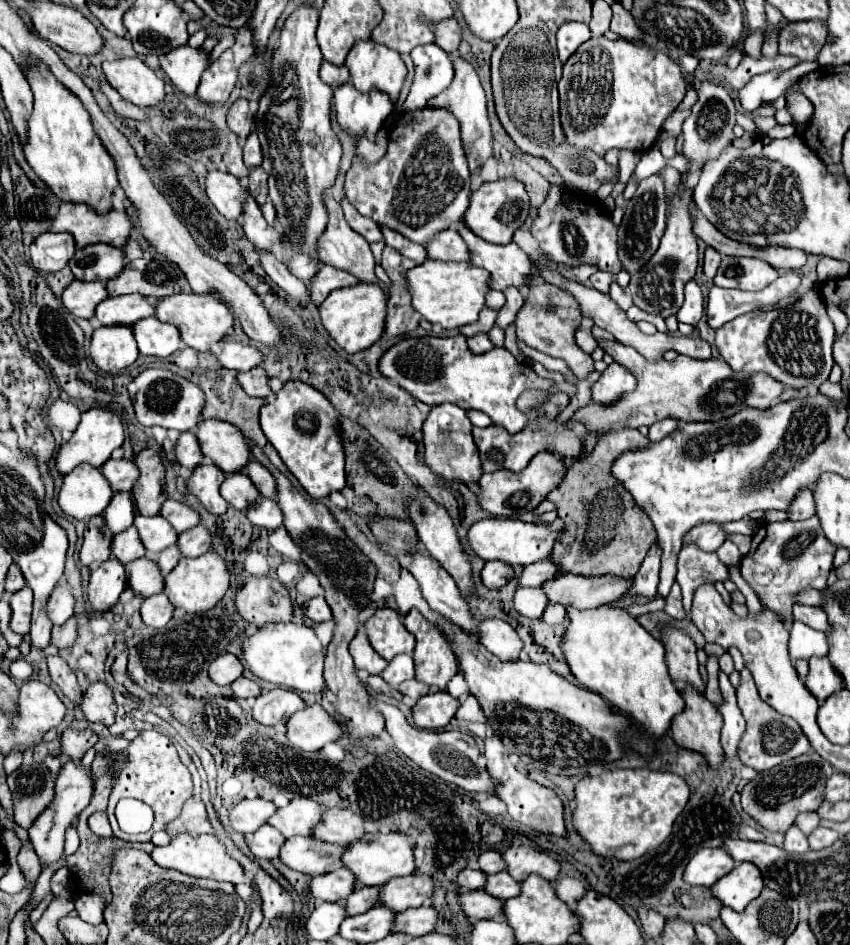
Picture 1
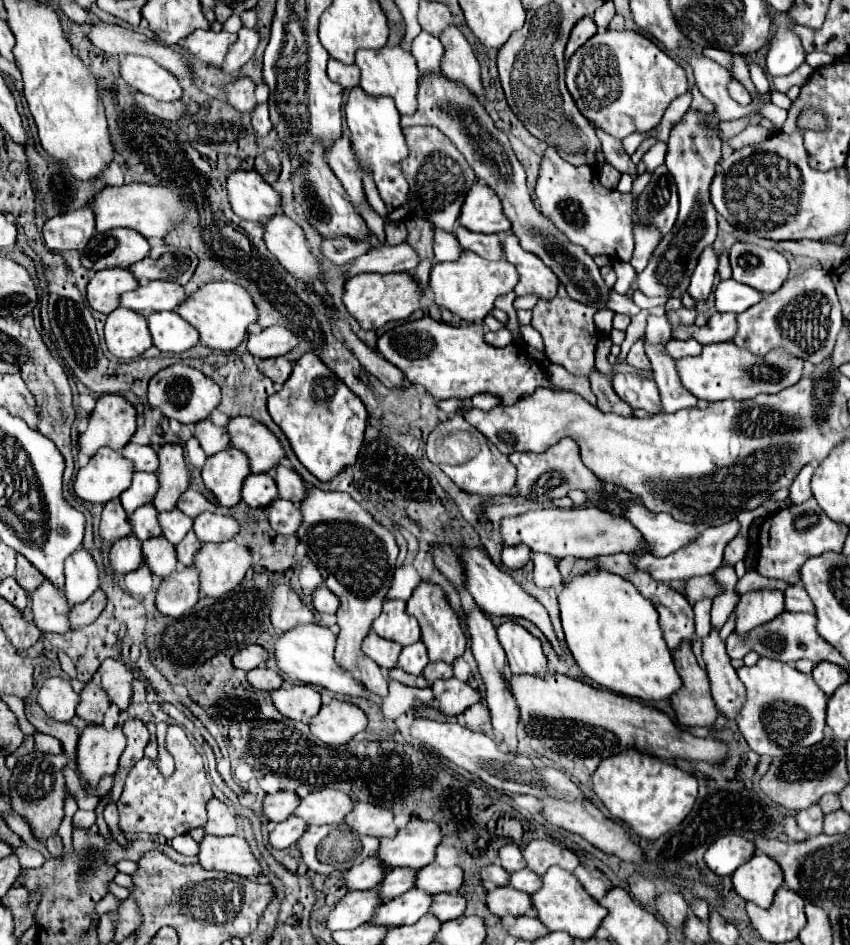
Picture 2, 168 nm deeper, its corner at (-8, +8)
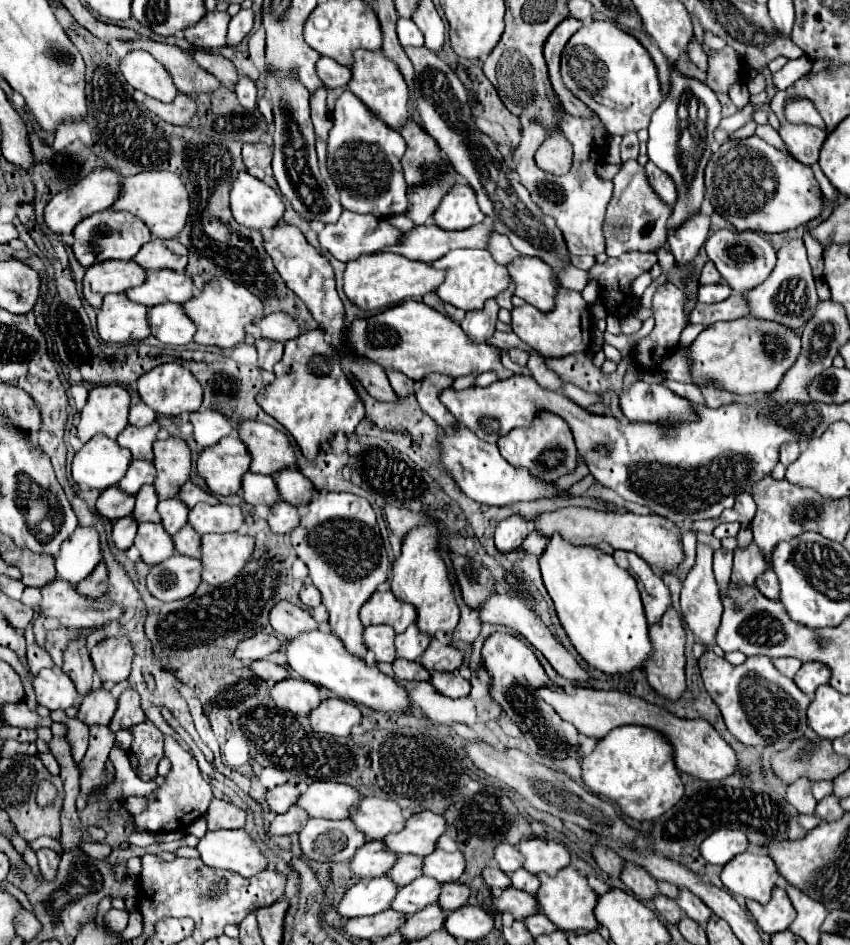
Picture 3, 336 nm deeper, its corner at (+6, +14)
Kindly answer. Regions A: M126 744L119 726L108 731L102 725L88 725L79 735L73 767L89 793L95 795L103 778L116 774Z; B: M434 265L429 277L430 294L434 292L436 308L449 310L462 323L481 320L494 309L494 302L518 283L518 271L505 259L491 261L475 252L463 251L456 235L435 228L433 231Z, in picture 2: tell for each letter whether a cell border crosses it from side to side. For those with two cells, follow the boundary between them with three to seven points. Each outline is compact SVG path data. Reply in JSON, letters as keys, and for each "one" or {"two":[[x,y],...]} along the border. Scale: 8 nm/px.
{"A":"one","B":{"two":[[463,251],[455,260],[437,261],[435,263]]}}

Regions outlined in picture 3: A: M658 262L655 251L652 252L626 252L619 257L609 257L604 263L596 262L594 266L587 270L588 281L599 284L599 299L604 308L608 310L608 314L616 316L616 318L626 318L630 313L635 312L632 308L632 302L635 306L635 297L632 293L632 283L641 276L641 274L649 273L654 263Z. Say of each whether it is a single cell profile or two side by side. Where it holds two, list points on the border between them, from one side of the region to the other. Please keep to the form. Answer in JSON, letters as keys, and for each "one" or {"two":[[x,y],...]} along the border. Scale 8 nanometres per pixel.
{"A":"one"}

